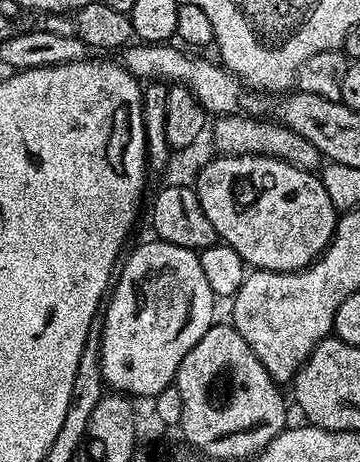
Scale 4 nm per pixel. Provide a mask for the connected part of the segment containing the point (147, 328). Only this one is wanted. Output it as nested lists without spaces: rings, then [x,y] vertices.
[[[150,238],[128,256],[100,316],[102,379],[114,387],[111,389],[115,393],[153,398],[175,383],[178,367],[188,350],[215,324],[216,297],[204,278],[204,270],[200,270],[195,249]]]

